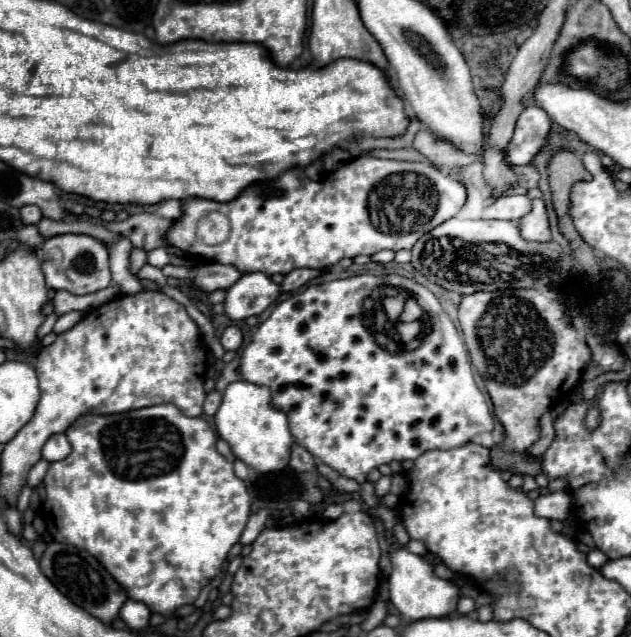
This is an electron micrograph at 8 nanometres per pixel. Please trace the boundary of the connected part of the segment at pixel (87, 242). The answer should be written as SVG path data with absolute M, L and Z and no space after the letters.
M56 235L42 245L42 271L48 289L64 289L74 295L88 295L110 285L108 249L90 235Z

